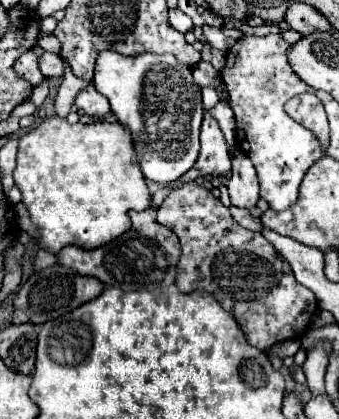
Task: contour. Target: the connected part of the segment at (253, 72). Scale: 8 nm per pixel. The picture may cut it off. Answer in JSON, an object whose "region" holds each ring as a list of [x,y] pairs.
{"region":[[[244,35],[226,53],[226,67],[220,73],[230,95],[230,107],[236,115],[236,139],[258,171],[260,197],[276,211],[296,203],[298,187],[306,171],[322,157],[316,137],[284,111],[288,99],[314,91],[290,69],[286,59],[288,47],[290,43],[280,35]]]}

